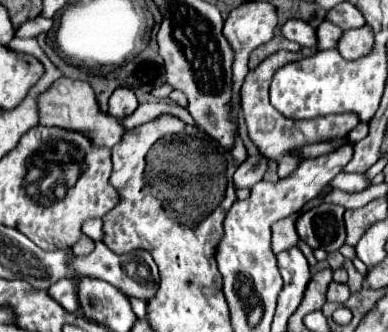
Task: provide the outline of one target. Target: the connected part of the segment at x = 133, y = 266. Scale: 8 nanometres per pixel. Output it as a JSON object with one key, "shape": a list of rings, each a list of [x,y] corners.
{"shape":[[[99,241],[95,251],[87,257],[71,255],[71,271],[79,271],[87,277],[103,279],[103,281],[115,285],[127,297],[141,299],[145,303],[149,303],[155,297],[157,287],[159,287],[159,271],[157,271],[157,265],[155,265],[153,257],[147,251],[133,251],[133,253],[127,253],[127,255],[117,255],[103,241]]]}

